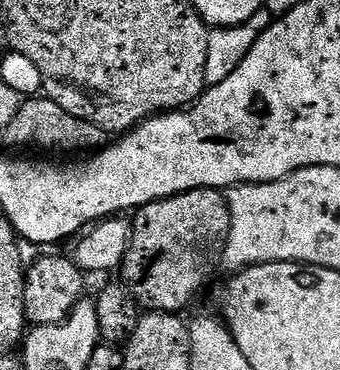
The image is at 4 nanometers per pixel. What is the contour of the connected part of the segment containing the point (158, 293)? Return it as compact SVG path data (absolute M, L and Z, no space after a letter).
M193 189L148 203L132 217L128 251L120 266L121 284L137 299L143 310L181 314L182 309L189 307L190 300L209 283L214 268L222 265L229 230L230 208L221 189Z

